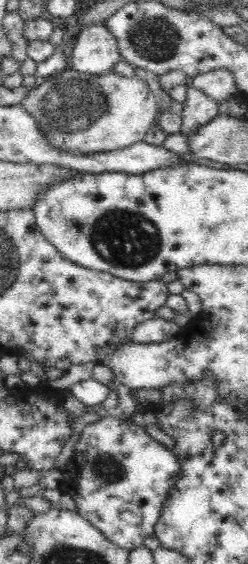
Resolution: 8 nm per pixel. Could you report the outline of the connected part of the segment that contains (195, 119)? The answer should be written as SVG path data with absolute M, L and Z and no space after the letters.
M193 86L188 88L187 99L184 102L184 129L182 134L188 136L192 131L198 129L200 125L207 125L217 117L219 103L212 98L208 98L200 90L196 90Z

